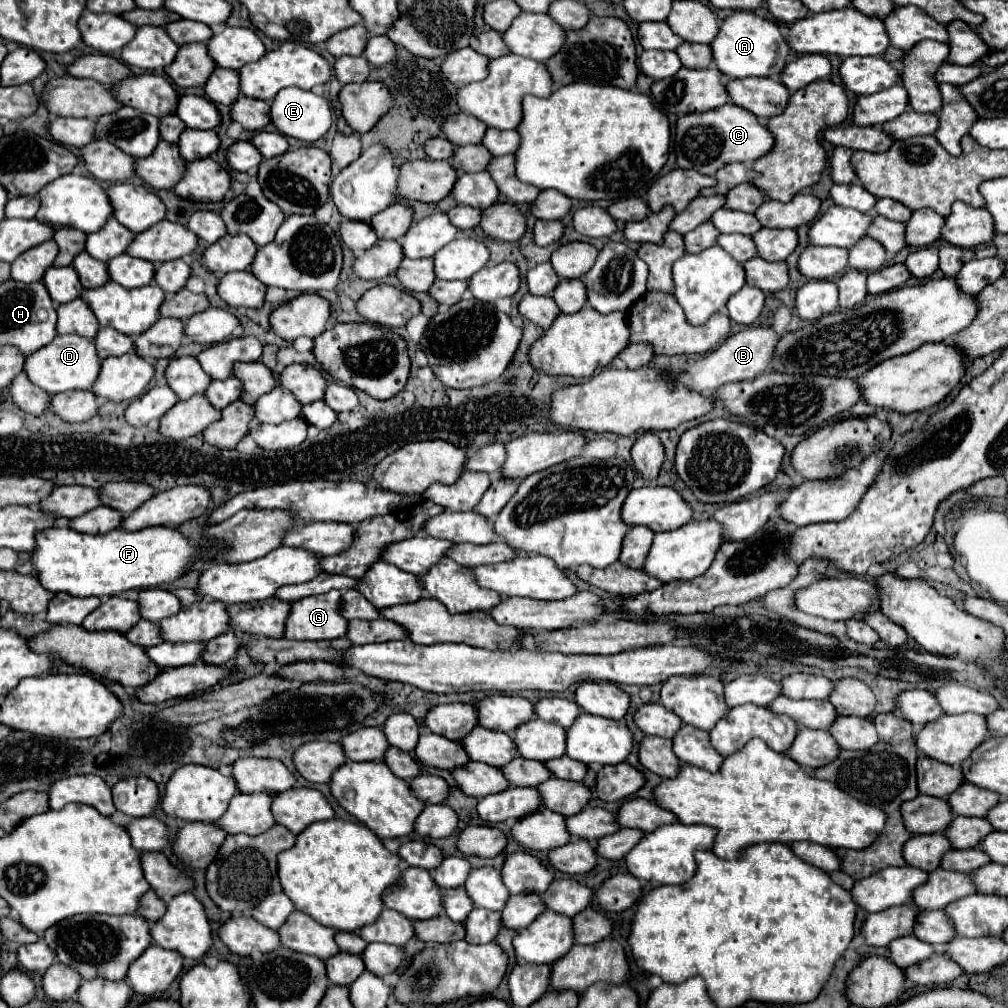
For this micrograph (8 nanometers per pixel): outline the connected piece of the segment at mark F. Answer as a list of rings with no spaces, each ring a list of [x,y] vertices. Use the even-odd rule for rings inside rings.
[[[55,526],[35,534],[35,550],[29,562],[43,588],[85,598],[115,596],[125,590],[143,590],[161,582],[173,582],[199,556],[201,548],[191,546],[175,528],[159,526],[137,532],[115,528],[115,532],[91,536],[77,534],[67,526]]]

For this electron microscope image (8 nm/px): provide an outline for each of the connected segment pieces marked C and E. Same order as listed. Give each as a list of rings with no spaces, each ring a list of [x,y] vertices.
[[[725,104],[701,114],[687,114],[677,120],[675,154],[679,168],[693,168],[701,174],[715,174],[731,162],[755,162],[775,144],[773,134],[749,110],[737,104]]]
[[[283,88],[271,102],[271,120],[285,136],[315,142],[331,128],[331,108],[325,96],[301,88]]]

